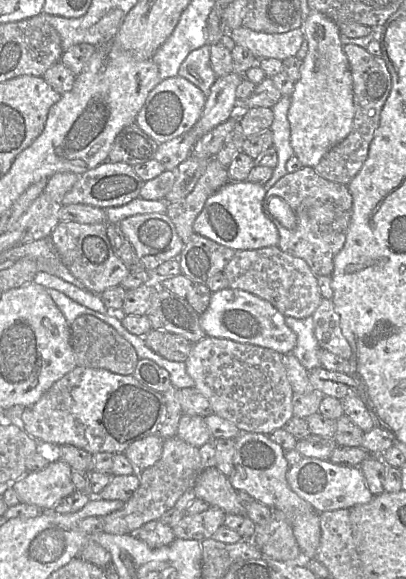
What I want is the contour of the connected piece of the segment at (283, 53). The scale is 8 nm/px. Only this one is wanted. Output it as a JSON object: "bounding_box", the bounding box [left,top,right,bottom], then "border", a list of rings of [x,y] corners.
{"bounding_box":[229,26,304,61],"border":[[[243,26],[229,31],[236,45],[253,53],[257,59],[275,58],[283,61],[296,56],[304,38],[302,28],[286,33],[256,32]]]}

